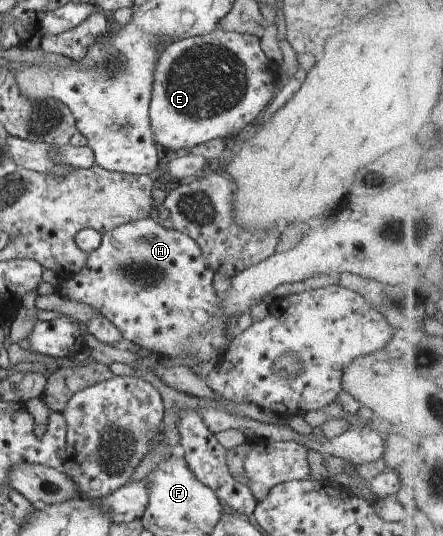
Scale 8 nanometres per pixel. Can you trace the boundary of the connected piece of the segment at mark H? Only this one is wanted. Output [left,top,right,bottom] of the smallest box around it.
[57,216,231,362]

